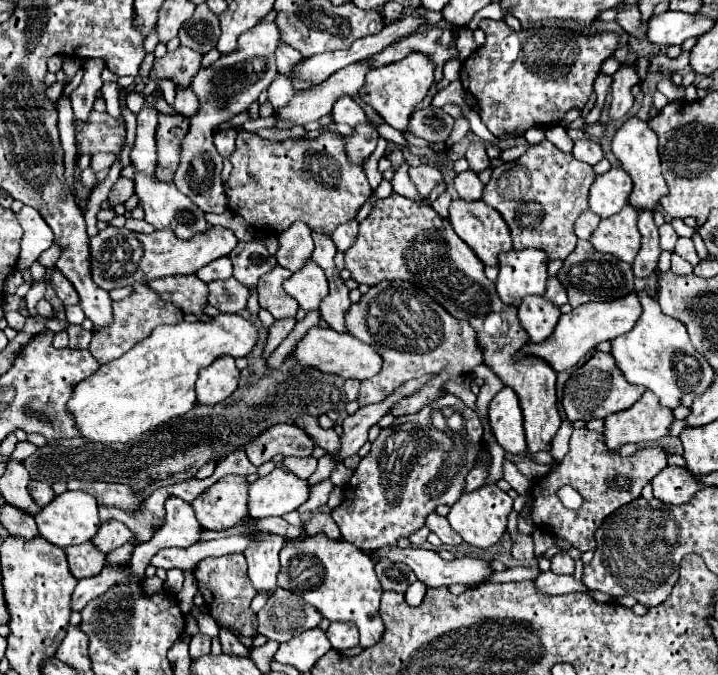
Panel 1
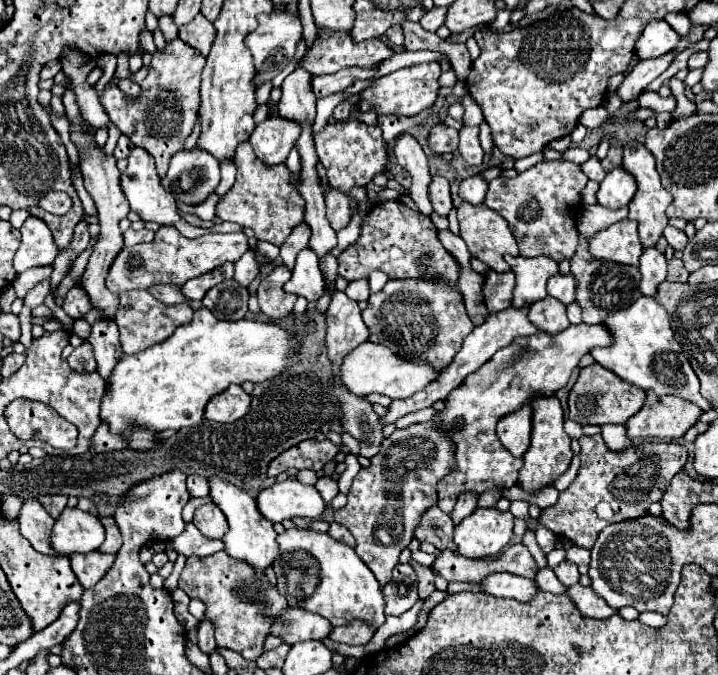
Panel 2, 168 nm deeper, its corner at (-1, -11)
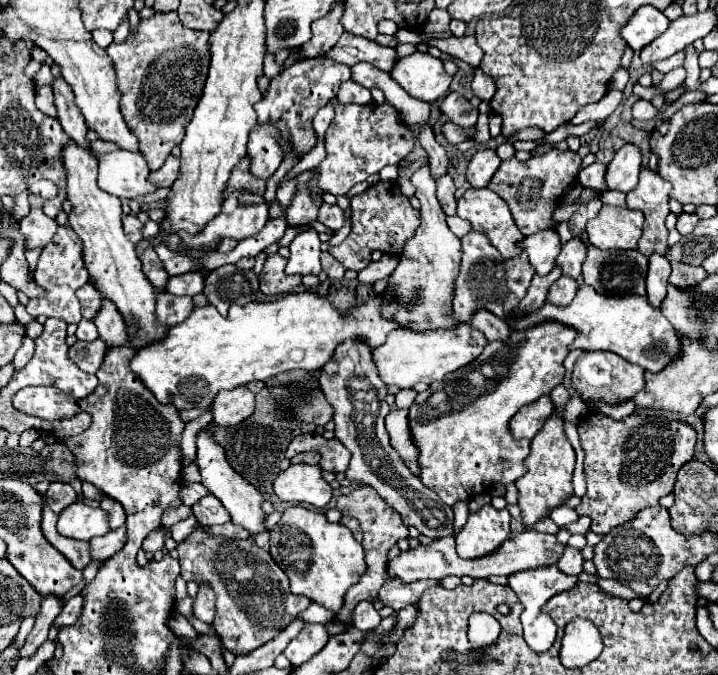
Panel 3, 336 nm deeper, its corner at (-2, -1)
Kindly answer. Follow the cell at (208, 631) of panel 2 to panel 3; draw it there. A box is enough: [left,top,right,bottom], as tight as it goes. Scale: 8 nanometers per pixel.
[193,585,215,623]

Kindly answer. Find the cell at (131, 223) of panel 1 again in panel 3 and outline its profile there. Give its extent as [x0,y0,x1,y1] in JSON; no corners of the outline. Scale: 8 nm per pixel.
[123,215,143,243]

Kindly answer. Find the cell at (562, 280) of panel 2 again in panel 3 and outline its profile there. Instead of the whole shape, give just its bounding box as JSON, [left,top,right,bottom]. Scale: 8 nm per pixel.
[557,237,587,279]

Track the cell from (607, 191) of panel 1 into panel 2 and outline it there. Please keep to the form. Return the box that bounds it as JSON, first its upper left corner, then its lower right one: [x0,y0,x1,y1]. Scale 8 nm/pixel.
[596,167,636,209]

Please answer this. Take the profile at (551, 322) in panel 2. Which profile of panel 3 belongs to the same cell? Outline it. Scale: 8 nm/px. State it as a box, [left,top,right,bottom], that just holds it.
[547,275,577,305]

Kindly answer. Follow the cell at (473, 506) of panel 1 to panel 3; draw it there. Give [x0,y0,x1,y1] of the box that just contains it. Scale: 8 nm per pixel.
[455,505,509,559]

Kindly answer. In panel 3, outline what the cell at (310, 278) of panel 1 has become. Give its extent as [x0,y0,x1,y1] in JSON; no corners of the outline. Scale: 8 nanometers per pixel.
[285,229,321,275]

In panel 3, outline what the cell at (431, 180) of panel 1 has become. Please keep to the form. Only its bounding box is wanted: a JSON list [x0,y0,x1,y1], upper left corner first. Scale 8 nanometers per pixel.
[437,175,457,215]

